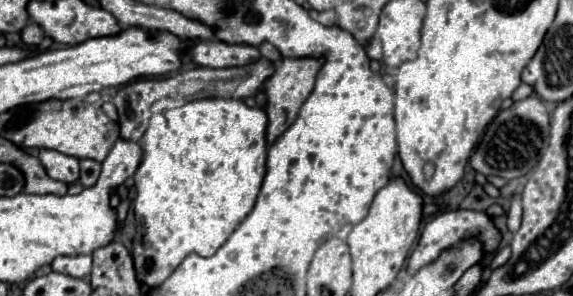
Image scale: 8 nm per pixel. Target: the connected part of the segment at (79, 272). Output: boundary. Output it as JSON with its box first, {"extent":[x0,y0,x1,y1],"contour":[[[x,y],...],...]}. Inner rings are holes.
{"extent":[52,254,92,278],"contour":[[[80,254],[80,256],[58,256],[52,262],[54,272],[68,274],[72,278],[84,278],[90,274],[92,268],[92,256]]]}

